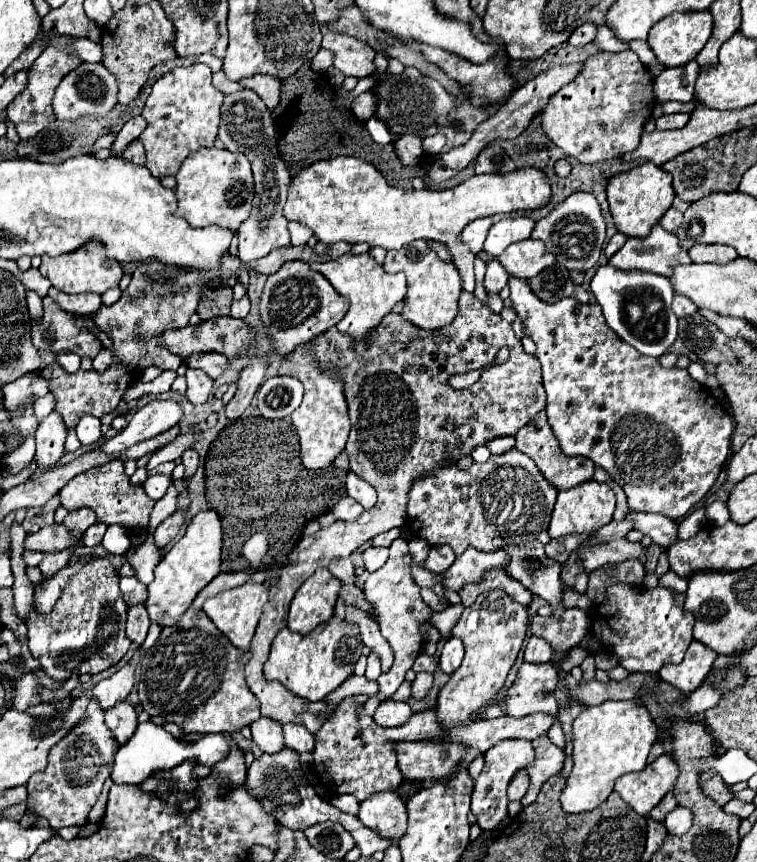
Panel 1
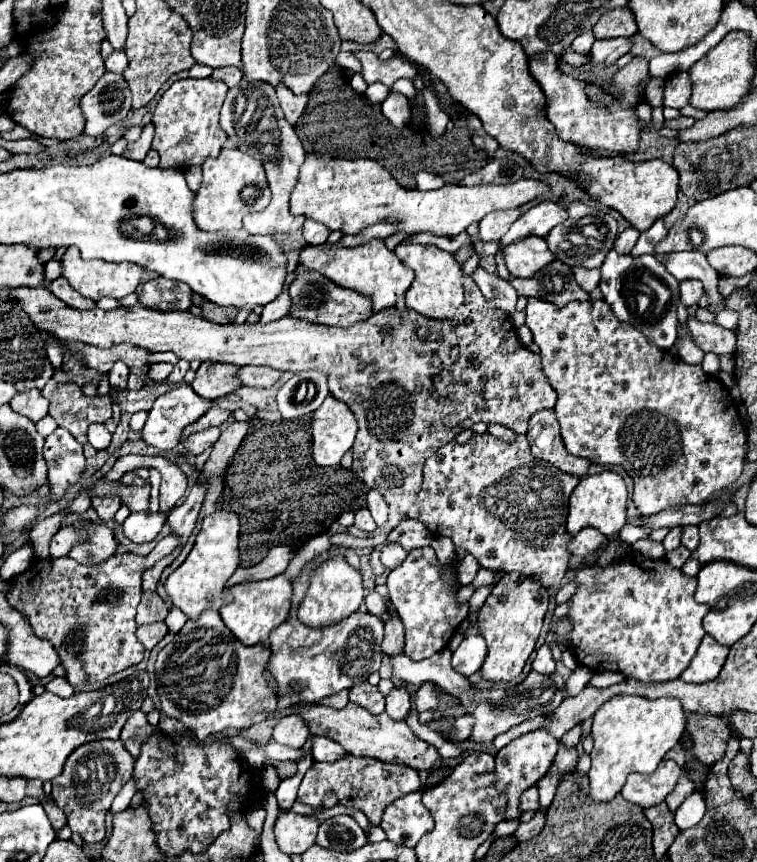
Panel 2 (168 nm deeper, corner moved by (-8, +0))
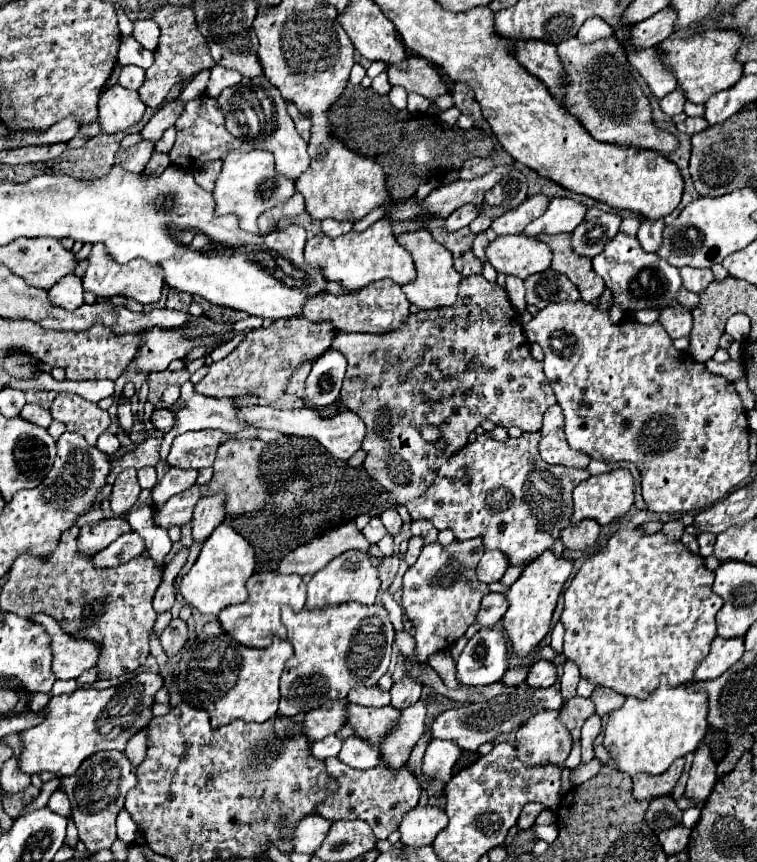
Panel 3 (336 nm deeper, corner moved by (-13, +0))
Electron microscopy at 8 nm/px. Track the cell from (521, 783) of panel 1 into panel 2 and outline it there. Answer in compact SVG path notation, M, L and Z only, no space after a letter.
M529 787L529 789L521 795L521 811L527 811L527 809L533 809L533 811L539 809L537 787Z

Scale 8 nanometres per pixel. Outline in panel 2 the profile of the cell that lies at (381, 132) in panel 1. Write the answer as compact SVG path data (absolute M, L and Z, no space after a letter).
M389 93L389 97L383 101L381 111L385 115L385 119L395 127L395 129L403 129L409 121L411 121L411 109L409 109L409 99L405 95L399 93Z

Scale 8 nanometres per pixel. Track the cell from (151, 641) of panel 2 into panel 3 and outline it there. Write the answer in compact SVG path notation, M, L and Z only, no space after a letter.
M174 619L170 623L170 627L160 635L160 643L162 643L168 657L174 657L176 653L180 653L184 649L184 645L188 643L186 623L182 619Z

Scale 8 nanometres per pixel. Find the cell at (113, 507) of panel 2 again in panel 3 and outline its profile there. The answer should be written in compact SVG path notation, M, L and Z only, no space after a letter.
M124 469L118 477L116 477L116 483L112 487L112 497L110 497L110 507L112 511L120 517L124 515L126 511L130 511L136 501L138 501L138 495L140 495L142 487L138 483L138 477L136 477L136 469Z

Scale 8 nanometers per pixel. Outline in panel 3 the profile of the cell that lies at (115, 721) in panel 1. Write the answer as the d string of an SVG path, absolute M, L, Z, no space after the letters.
M142 729L140 733L136 733L136 737L132 737L128 741L128 747L124 751L124 755L134 763L140 765L146 757L146 729Z

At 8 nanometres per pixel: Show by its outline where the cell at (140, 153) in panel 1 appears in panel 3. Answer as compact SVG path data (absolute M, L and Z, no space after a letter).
M154 151L152 157L150 157L150 161L148 161L148 165L146 165L146 169L144 169L144 173L148 173L148 177L160 175L160 173L166 171L168 165L170 165L168 155L166 155L166 153L158 153L158 151Z

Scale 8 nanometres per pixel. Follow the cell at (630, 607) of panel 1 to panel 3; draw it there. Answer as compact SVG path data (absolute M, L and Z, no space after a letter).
M626 525L622 529L618 529L610 541L606 543L606 547L602 551L598 551L596 555L592 555L590 559L584 561L584 565L578 569L578 573L574 575L572 583L568 585L566 593L564 593L564 611L560 615L560 621L564 625L564 631L566 631L566 637L564 637L564 655L566 659L574 661L578 667L580 667L580 673L584 679L588 679L592 685L602 685L602 687L608 687L620 695L634 695L634 697L648 697L648 693L656 691L658 685L660 685L660 677L666 675L668 683L674 687L674 685L680 685L684 681L690 681L694 677L694 669L696 665L710 653L710 643L712 639L716 637L716 613L720 611L722 607L722 599L712 591L712 581L714 581L714 571L708 571L706 565L704 565L704 557L700 555L692 555L688 551L686 545L682 545L680 541L670 541L666 539L666 535L662 531L656 531L652 535L648 535L646 531L642 531L640 525Z

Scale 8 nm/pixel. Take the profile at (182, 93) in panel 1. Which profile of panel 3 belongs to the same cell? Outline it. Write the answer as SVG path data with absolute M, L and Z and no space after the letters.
M200 95L192 101L186 103L184 113L178 117L176 121L176 143L170 151L170 161L172 165L184 167L188 171L198 169L200 165L204 165L206 161L214 161L214 159L224 159L226 153L238 149L242 145L242 139L234 137L226 127L224 127L224 115L216 105L216 99Z

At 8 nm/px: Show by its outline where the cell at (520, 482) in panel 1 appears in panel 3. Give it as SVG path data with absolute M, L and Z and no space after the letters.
M522 433L518 439L508 439L506 443L478 435L476 443L468 443L456 455L452 455L438 471L432 487L428 487L418 499L412 499L406 509L412 519L428 519L438 531L450 529L456 539L484 537L486 551L500 549L508 555L512 565L530 563L540 557L546 549L562 555L564 545L560 541L560 531L570 525L572 517L572 491L578 483L590 477L588 469L568 469L558 465L548 465L538 453L540 433Z

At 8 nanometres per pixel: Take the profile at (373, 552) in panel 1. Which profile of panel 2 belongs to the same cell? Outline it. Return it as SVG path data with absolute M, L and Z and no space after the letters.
M387 543L381 549L381 563L389 571L395 569L397 565L401 565L405 561L405 557L407 557L407 551L401 545L397 545L397 543Z

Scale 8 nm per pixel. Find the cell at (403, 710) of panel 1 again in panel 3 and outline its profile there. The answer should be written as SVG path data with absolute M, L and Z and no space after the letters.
M402 675L400 681L396 681L390 689L390 695L392 695L392 707L396 709L404 709L412 703L416 703L422 695L422 685L414 679L414 677L408 677L408 675Z

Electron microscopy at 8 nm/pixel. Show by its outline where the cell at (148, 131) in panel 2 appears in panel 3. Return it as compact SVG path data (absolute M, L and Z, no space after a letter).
M140 141L134 147L120 147L116 153L114 163L120 165L124 171L128 173L142 173L150 155L154 151L154 143L152 141Z

